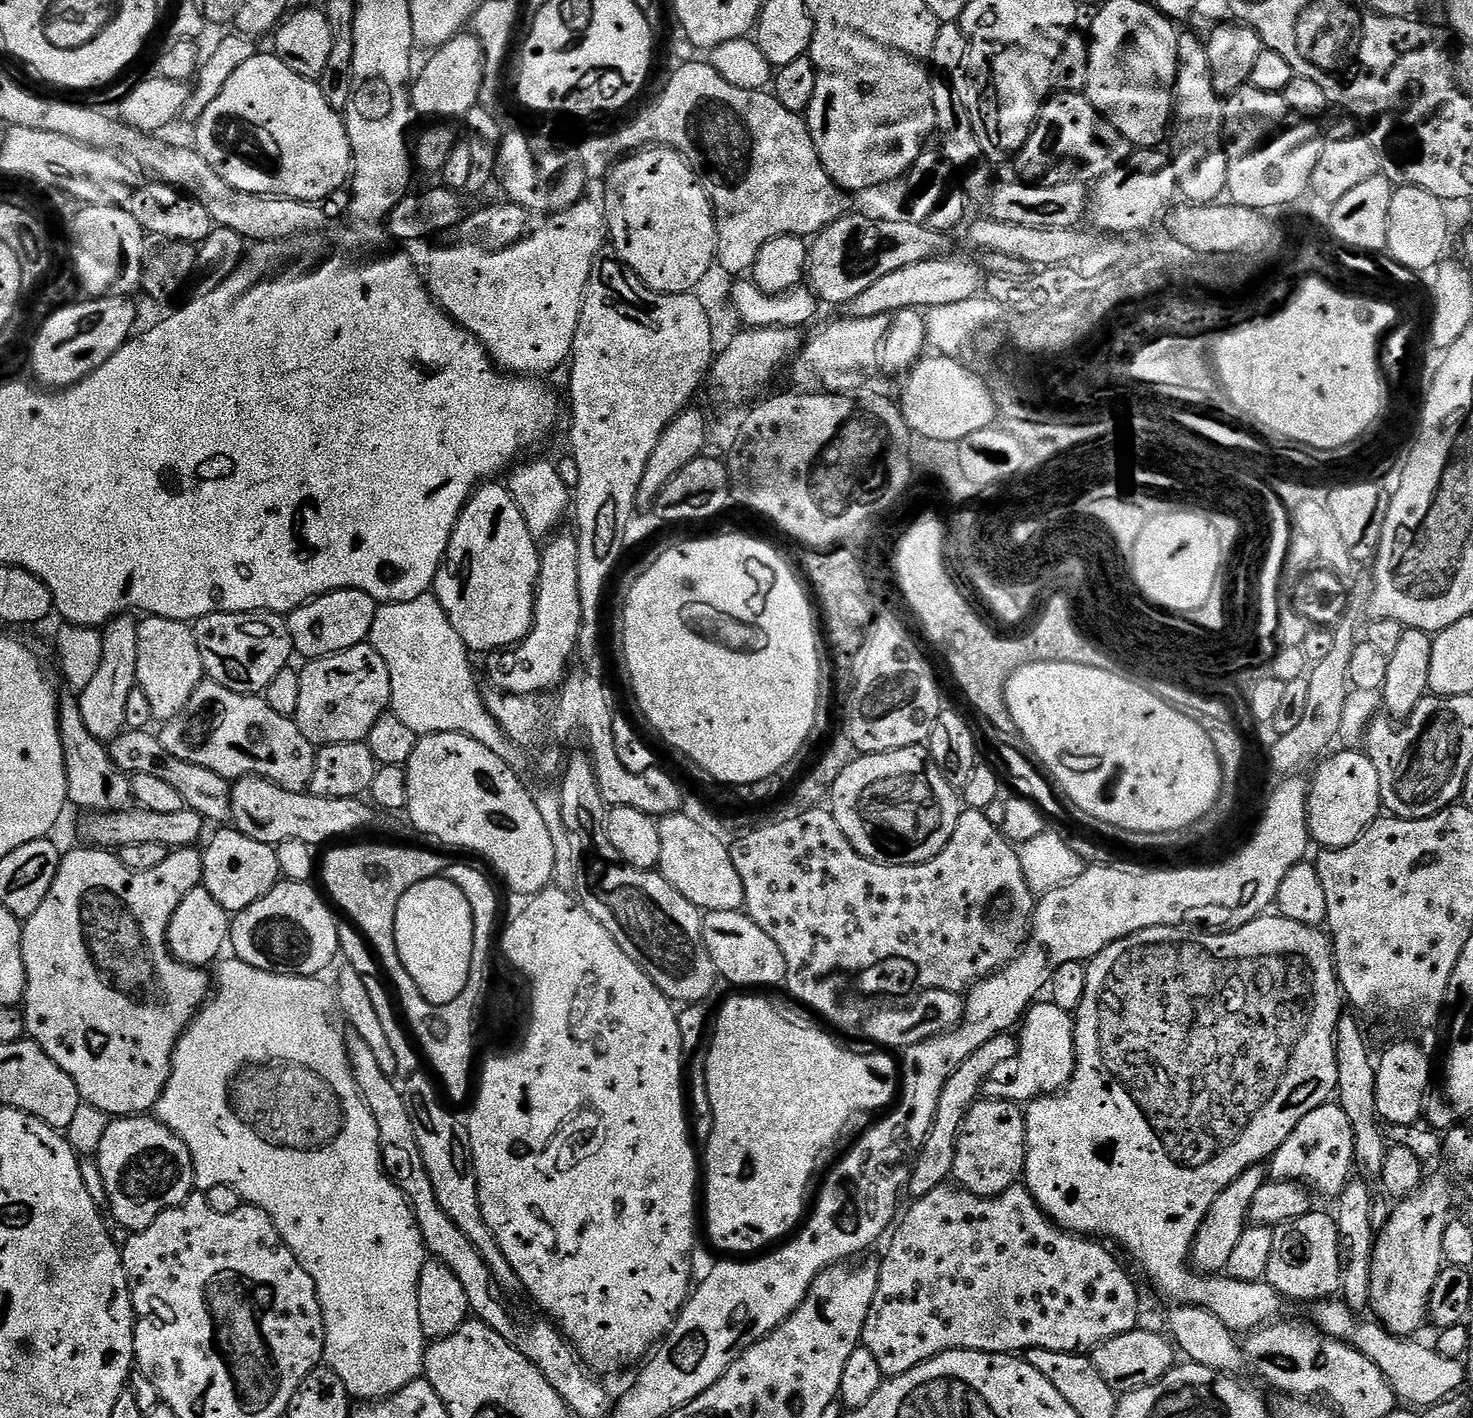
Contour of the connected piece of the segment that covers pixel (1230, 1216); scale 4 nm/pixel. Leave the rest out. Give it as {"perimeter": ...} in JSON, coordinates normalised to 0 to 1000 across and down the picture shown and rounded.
{"perimeter":[[[855,822],[846,824],[840,831],[835,834],[835,836],[832,836],[832,839],[830,839],[830,842],[827,842],[827,845],[824,845],[824,850],[821,850],[819,859],[816,859],[816,865],[813,865],[812,875],[809,877],[808,889],[815,898],[828,898],[833,895],[840,879],[840,873],[843,873],[845,866],[848,865],[849,848],[851,848],[854,839],[857,839],[859,834],[859,827],[858,829],[857,826],[859,824]]]}

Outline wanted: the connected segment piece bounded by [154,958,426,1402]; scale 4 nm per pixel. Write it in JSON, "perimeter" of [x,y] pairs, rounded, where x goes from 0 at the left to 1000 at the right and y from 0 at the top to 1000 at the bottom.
{"perimeter":[[[160,676],[150,676],[147,684],[145,702],[133,714],[130,721],[119,736],[117,744],[117,757],[113,763],[111,771],[106,778],[105,789],[110,790],[115,798],[121,800],[124,805],[126,805],[132,822],[134,839],[141,839],[145,836],[158,835],[159,839],[162,839],[164,847],[183,856],[189,870],[191,870],[194,879],[197,879],[205,896],[208,896],[208,898],[213,901],[221,938],[219,961],[225,965],[227,969],[229,969],[229,972],[232,972],[232,975],[236,978],[237,985],[244,989],[255,989],[262,984],[267,984],[278,975],[288,970],[289,943],[286,938],[286,929],[284,929],[284,904],[289,888],[289,881],[286,867],[284,865],[282,857],[276,842],[273,842],[273,839],[270,839],[269,834],[261,827],[257,794],[254,791],[254,786],[251,786],[240,763],[239,752],[236,750],[234,728],[231,728],[227,721],[223,717],[223,695],[222,697],[217,690],[192,688],[175,684]]]}

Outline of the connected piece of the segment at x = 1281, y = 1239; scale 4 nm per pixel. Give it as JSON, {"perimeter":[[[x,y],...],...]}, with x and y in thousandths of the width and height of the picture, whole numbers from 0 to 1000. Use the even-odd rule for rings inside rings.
{"perimeter":[[[891,853],[884,859],[878,859],[864,866],[865,879],[862,882],[862,893],[859,905],[865,907],[872,917],[895,918],[906,915],[910,910],[908,886],[908,869],[906,857]]]}

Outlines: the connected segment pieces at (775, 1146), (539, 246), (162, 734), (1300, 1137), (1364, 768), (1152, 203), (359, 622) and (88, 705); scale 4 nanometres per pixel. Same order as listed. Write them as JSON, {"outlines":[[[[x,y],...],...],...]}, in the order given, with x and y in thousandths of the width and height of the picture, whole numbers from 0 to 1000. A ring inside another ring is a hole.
{"outlines":[[[[502,702],[505,702],[497,702],[492,709],[490,707],[488,709],[487,724],[485,726],[483,737],[481,740],[479,755],[478,755],[481,769],[479,779],[480,781],[483,781],[483,799],[481,801],[481,813],[479,815],[477,813],[477,815],[477,820],[478,818],[481,820],[481,872],[483,874],[485,879],[494,883],[492,884],[513,884],[532,875],[544,862],[544,858],[547,857],[546,843],[549,841],[549,834],[551,832],[551,826],[554,824],[554,817],[556,817],[557,812],[578,791],[578,787],[582,786],[583,784],[595,784],[597,781],[600,781],[602,782],[609,775],[610,765],[612,762],[609,748],[608,750],[603,745],[605,744],[602,741],[592,740],[595,742],[578,743],[577,740],[572,739],[566,731],[561,731],[561,728],[556,728],[554,725],[545,725],[544,723],[534,719],[523,706],[516,703],[518,702]]],[[[401,140],[393,141],[390,145],[387,145],[381,150],[367,151],[360,150],[359,147],[355,147],[354,144],[342,142],[340,147],[329,147],[327,150],[316,152],[315,156],[309,161],[310,170],[308,172],[301,172],[293,178],[291,183],[291,192],[289,189],[289,200],[291,205],[293,206],[294,212],[319,236],[322,236],[329,242],[331,250],[340,260],[348,264],[355,264],[359,267],[367,267],[369,262],[375,262],[380,256],[385,255],[388,250],[388,242],[390,236],[392,233],[392,227],[396,215],[396,205],[401,196],[401,190],[405,186],[407,178],[411,175],[411,170],[413,169],[413,158],[410,155],[410,148],[407,143],[405,144]]],[[[143,479],[136,482],[126,499],[109,513],[111,514],[108,514],[107,518],[110,526],[118,532],[118,535],[132,537],[132,540],[140,540],[140,543],[145,543],[145,546],[156,551],[164,550],[166,547],[174,547],[198,559],[205,559],[208,556],[213,546],[215,528],[207,520],[199,506],[183,501],[177,491],[165,491]]],[[[902,777],[895,780],[895,783],[889,783],[881,794],[868,808],[868,811],[863,815],[863,829],[868,832],[878,832],[889,839],[897,841],[899,843],[909,844],[912,838],[916,833],[919,827],[921,815],[919,814],[919,797],[916,794],[916,788],[914,788],[914,783],[911,783],[909,778]]],[[[925,530],[910,530],[896,539],[893,548],[890,548],[888,557],[888,589],[897,596],[897,599],[913,598],[916,597],[926,586],[936,578],[938,573],[937,566],[937,555],[936,554],[936,543],[933,543],[933,537]]],[[[788,106],[769,106],[764,115],[754,120],[754,123],[749,123],[742,130],[739,138],[739,152],[745,163],[751,165],[776,164],[776,161],[781,160],[785,152],[786,155],[788,150],[799,140],[798,121],[796,119],[795,112],[789,108]]],[[[233,415],[229,417],[223,417],[221,420],[215,420],[204,429],[195,432],[200,462],[206,463],[207,466],[215,465],[248,453],[252,449],[256,428],[255,423],[251,422],[251,419],[242,415]]],[[[90,433],[79,434],[70,444],[69,467],[67,467],[67,473],[61,478],[58,485],[54,486],[53,493],[56,501],[56,509],[58,515],[65,522],[75,523],[85,516],[86,494],[88,492],[88,487],[93,485],[94,475],[94,444],[93,435]]]]}

